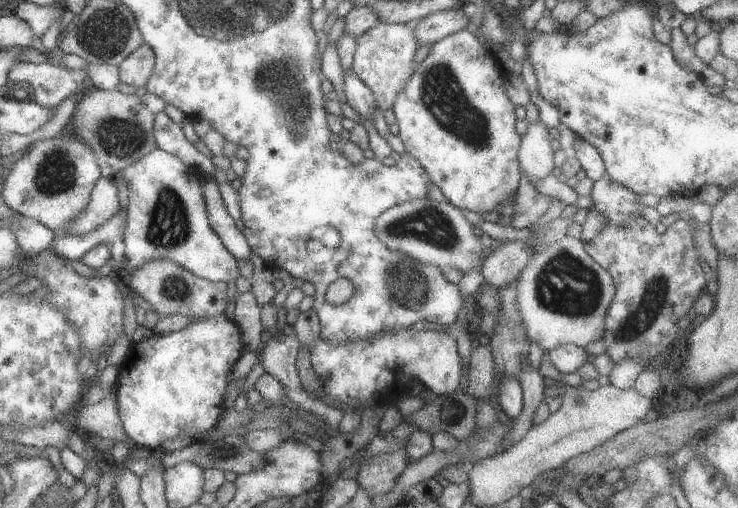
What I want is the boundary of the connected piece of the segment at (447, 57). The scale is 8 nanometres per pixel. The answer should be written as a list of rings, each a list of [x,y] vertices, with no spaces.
[[[467,29],[454,32],[432,44],[428,56],[416,65],[406,90],[394,100],[392,111],[400,127],[398,137],[420,166],[428,172],[430,180],[442,191],[449,202],[458,209],[476,213],[492,212],[508,196],[515,196],[521,181],[521,168],[517,154],[521,136],[516,133],[515,104],[504,90],[506,72],[490,51]]]

